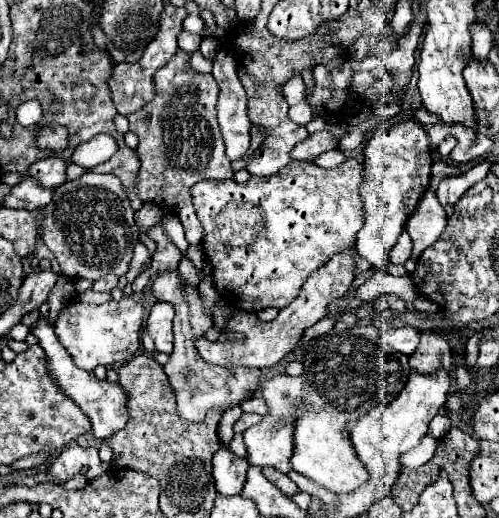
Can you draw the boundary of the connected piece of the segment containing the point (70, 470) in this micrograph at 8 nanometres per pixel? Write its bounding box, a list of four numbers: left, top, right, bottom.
[48,445,110,481]

